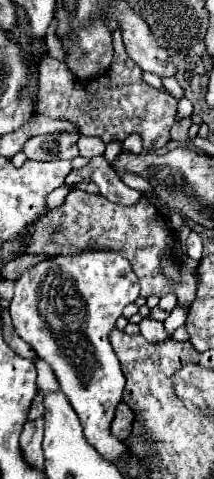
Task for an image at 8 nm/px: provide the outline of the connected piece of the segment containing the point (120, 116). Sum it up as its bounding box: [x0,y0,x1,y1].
[36,29,178,151]

